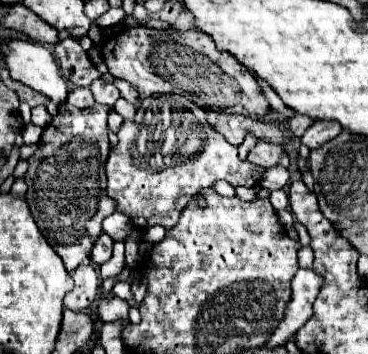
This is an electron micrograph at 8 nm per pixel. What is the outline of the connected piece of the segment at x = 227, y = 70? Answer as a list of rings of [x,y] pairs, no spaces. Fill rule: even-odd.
[[[125,29],[123,37],[115,37],[105,43],[105,65],[113,77],[129,81],[139,91],[139,101],[155,93],[177,93],[185,95],[203,109],[221,113],[261,117],[269,111],[269,103],[251,71],[243,67],[231,53],[215,49],[211,37],[197,29]]]

